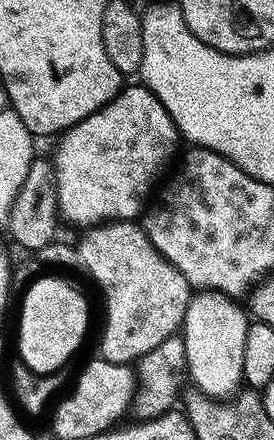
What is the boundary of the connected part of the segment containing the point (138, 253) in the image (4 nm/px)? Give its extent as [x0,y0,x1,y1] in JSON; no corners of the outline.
[81,220,191,365]

